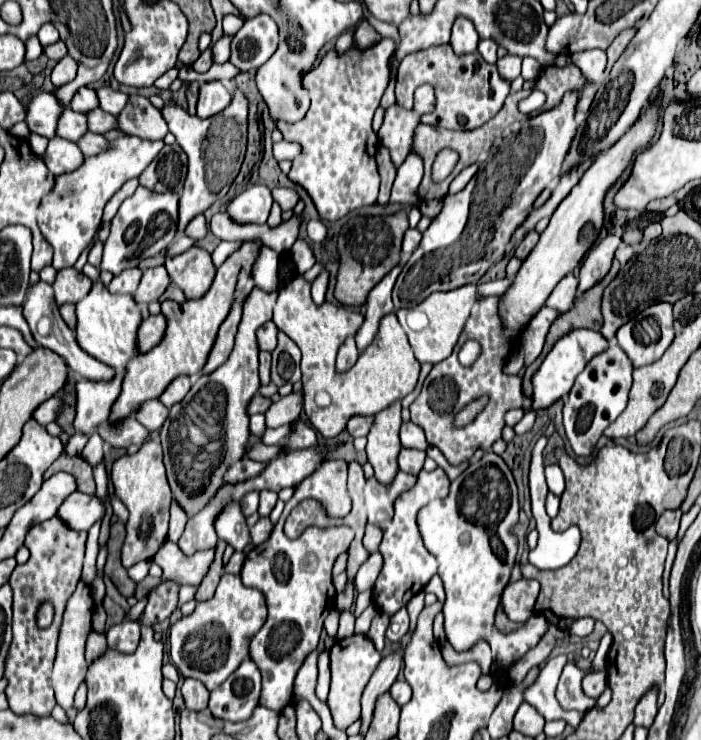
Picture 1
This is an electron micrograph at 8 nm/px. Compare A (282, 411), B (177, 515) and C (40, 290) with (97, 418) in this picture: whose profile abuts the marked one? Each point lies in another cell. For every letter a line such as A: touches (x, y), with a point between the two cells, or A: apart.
A: apart
B: apart
C: touches (99, 381)

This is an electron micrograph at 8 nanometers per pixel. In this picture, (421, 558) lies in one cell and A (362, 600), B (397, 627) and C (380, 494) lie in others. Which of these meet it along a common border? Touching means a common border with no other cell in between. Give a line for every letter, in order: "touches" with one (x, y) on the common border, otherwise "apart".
A: touches (373, 594)
B: touches (398, 611)
C: touches (404, 491)

